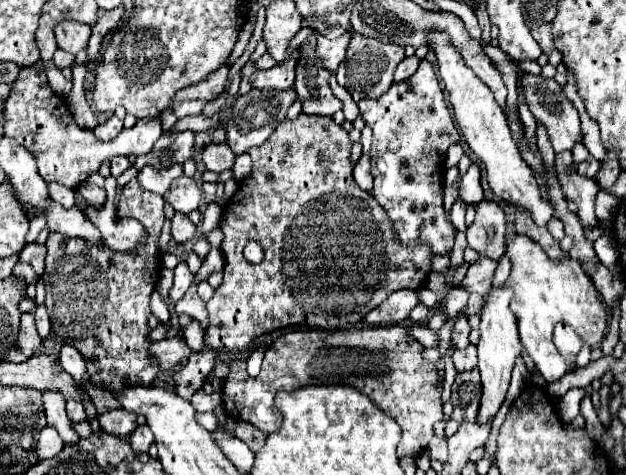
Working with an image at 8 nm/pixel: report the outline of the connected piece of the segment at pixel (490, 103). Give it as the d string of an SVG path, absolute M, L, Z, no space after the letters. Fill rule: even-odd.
M442 31L426 33L426 41L432 47L432 51L436 53L438 75L444 81L444 87L448 91L448 97L450 97L450 103L454 107L454 115L456 115L456 121L462 129L462 135L468 141L474 155L480 157L480 161L486 167L490 189L502 201L524 209L532 217L534 223L546 225L552 219L554 209L548 201L542 199L538 181L536 181L532 169L520 157L516 141L512 139L510 127L506 123L506 117L504 117L502 109L498 107L492 91L476 77L476 73L470 71L470 67L466 67L458 49L454 49L454 45L450 43L448 33L442 33Z

